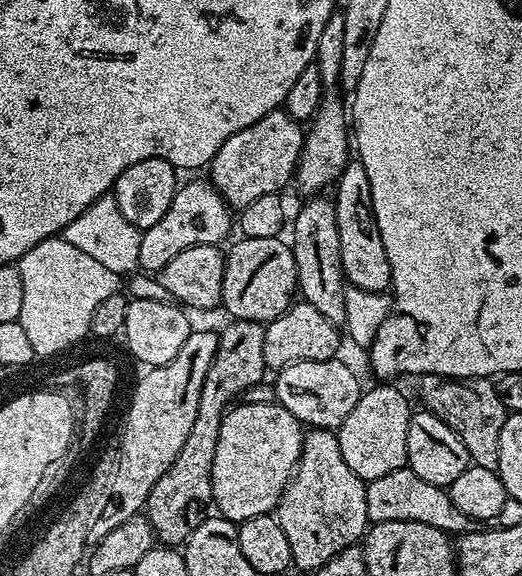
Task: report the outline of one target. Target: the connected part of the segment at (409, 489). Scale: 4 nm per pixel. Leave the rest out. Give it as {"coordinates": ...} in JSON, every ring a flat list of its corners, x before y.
{"coordinates":[[403,468,396,472,388,472,388,476,380,476,366,483,366,507,371,523,388,520,408,520,428,524,432,528,440,528,451,536,471,534,480,528,480,523,472,520,472,516,464,516,456,504,452,504,449,489,428,484,428,480,420,480,416,472]]}

